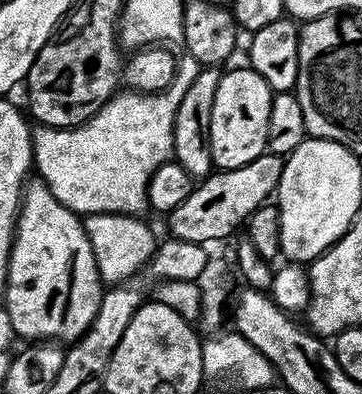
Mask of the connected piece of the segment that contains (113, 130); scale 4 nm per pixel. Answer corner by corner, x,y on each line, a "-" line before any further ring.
187,56
177,57
176,74
172,82
164,90
154,94
143,92
117,92
112,99
95,114
91,120
81,126
32,126
32,161
39,181
48,185
50,192
66,208
75,214
131,214
143,215
149,209
148,185
154,172
164,162
173,157
174,148
174,116
178,112
178,104
182,104
182,96
186,96
186,88
194,84
201,72
201,65

